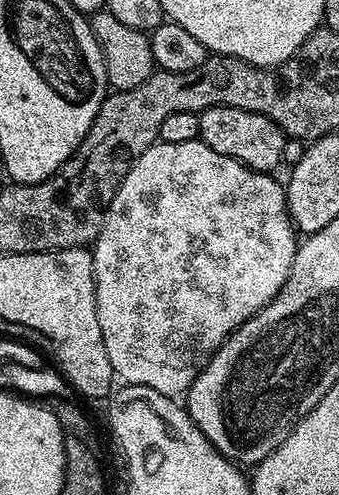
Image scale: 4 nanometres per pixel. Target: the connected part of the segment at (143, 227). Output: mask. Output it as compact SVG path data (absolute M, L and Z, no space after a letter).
M200 140L184 144L157 141L134 161L128 176L124 176L116 196L110 202L110 209L106 212L97 240L92 243L96 316L100 320L100 336L104 336L104 352L108 352L108 360L112 360L115 375L125 385L147 386L173 399L185 395L198 373L224 344L226 337L252 315L259 314L278 295L280 288L288 280L300 242L296 237L294 223L290 220L290 212L286 209L283 183L278 183L274 177L273 173L249 170L243 162L220 156L220 152L212 152L212 148L208 148L208 144Z

